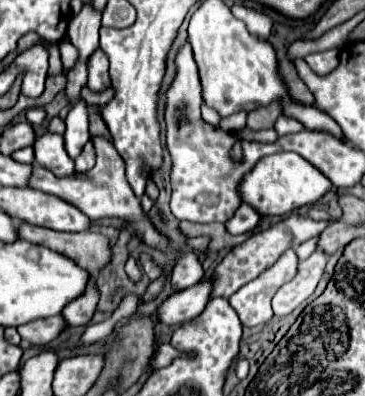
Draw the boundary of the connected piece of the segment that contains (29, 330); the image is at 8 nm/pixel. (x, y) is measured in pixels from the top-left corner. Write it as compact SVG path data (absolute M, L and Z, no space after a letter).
M56 314L52 318L36 318L32 322L26 322L24 326L18 328L20 336L26 336L26 340L34 346L46 346L48 342L52 342L54 338L58 338L64 330L68 328L68 324L64 322L62 314Z

